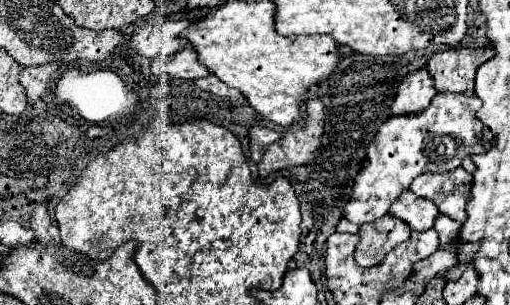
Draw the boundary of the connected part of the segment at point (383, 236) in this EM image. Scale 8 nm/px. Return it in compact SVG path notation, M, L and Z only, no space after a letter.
M384 215L374 223L360 225L360 241L354 251L354 261L360 267L374 267L380 265L382 259L402 241L410 237L410 227L402 219L394 219Z

